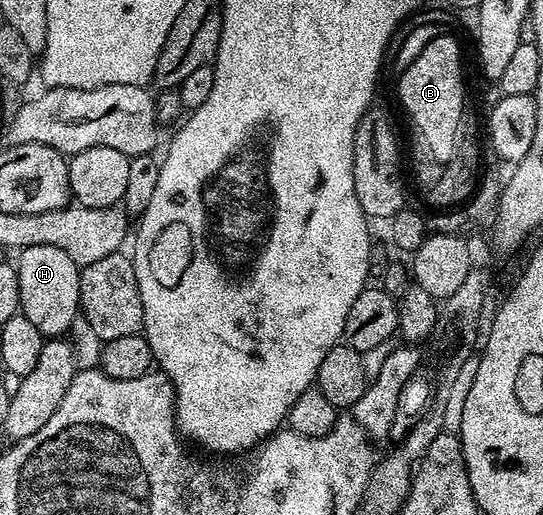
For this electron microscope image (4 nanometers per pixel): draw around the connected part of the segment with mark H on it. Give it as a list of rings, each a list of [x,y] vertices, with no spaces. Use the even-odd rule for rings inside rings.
[[[36,245],[20,250],[19,259],[16,258],[17,274],[19,275],[19,299],[21,300],[20,316],[31,319],[35,327],[46,339],[61,339],[66,336],[65,332],[73,325],[73,320],[78,320],[81,308],[81,296],[79,295],[79,279],[81,269],[59,247],[50,245]]]

